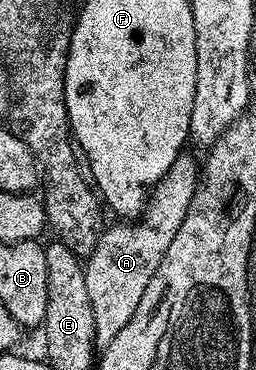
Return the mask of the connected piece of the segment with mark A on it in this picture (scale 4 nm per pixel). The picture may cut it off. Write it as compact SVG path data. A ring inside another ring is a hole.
M187 152L180 153L177 160L161 176L156 186L151 187L147 195L147 205L144 206L141 217L130 224L108 225L102 231L93 248L93 252L85 258L85 288L89 288L89 304L93 306L93 324L95 325L95 344L102 348L111 343L113 336L129 324L133 312L137 312L137 304L141 302L141 295L145 292L149 280L153 280L153 272L157 272L157 264L165 256L169 244L173 244L173 236L177 236L177 228L181 228L181 220L185 220L185 212L189 212L189 204L195 195L197 185L197 162L187 155Z

